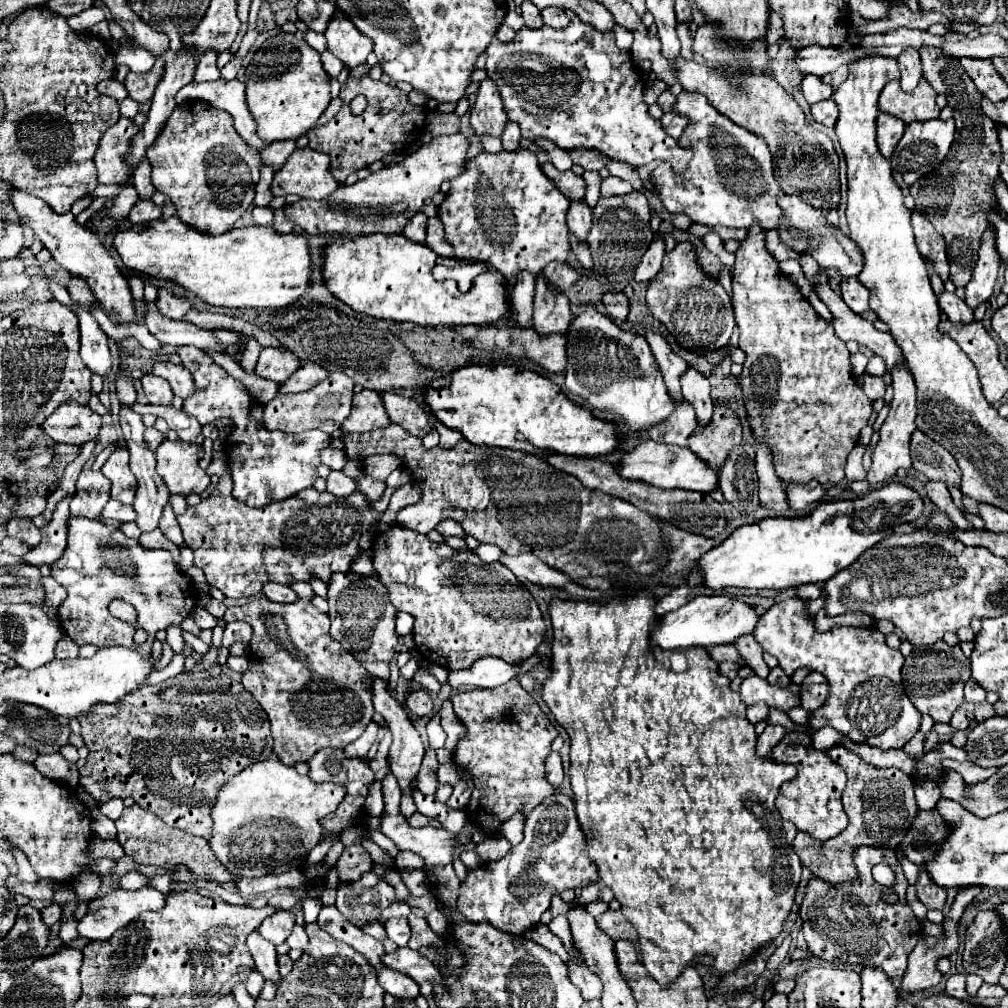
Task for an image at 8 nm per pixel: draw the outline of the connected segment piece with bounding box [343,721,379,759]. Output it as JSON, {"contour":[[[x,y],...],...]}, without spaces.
{"contour":[[[373,721],[373,723],[369,723],[369,727],[365,729],[365,733],[357,739],[357,741],[353,741],[349,747],[345,747],[345,755],[347,757],[357,757],[357,759],[363,759],[367,753],[369,753],[369,749],[371,749],[371,745],[377,741],[377,729],[379,729],[379,725]]]}

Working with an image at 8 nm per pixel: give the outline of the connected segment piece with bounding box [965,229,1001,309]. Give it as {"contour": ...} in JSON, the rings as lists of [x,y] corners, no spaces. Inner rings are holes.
{"contour":[[[987,229],[981,237],[979,261],[973,269],[973,277],[965,287],[965,303],[971,309],[975,309],[979,303],[987,301],[993,295],[999,265],[1001,265],[1001,257],[995,245],[995,229]]]}

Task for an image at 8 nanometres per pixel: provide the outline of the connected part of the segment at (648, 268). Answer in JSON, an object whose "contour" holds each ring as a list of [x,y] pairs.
{"contour":[[[655,233],[655,239],[657,241],[651,243],[651,247],[645,251],[641,263],[635,269],[633,279],[639,281],[639,283],[641,281],[651,281],[659,273],[659,269],[661,269],[661,261],[663,261],[663,255],[665,255],[665,243],[659,241],[661,233]]]}

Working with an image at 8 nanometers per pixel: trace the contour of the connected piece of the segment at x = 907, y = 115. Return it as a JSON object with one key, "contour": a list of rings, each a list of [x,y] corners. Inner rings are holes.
{"contour":[[[925,77],[913,93],[905,93],[899,87],[899,81],[889,81],[879,95],[879,111],[895,115],[903,123],[937,119],[939,109],[935,105],[935,97],[937,91],[929,85],[929,81],[925,81]]]}

